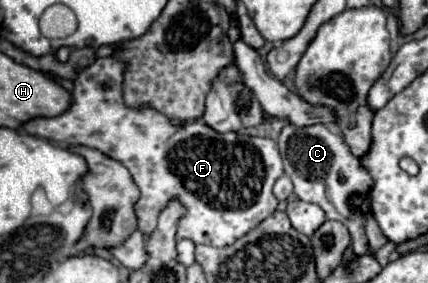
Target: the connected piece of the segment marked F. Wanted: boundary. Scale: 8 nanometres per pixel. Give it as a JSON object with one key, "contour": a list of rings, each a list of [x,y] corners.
{"contour":[[[99,58],[95,60],[89,68],[83,68],[75,80],[75,90],[73,90],[73,104],[71,108],[61,114],[61,116],[55,116],[55,118],[37,118],[37,120],[29,120],[27,124],[23,124],[23,132],[31,134],[31,136],[39,136],[39,138],[45,138],[45,140],[51,140],[55,144],[61,144],[61,146],[87,146],[87,148],[95,148],[99,152],[103,152],[105,156],[121,162],[133,176],[133,182],[137,184],[141,196],[135,204],[135,214],[137,214],[137,228],[143,232],[143,234],[151,234],[153,228],[157,226],[157,216],[163,208],[169,206],[169,202],[173,200],[179,200],[185,208],[187,208],[187,214],[181,216],[179,224],[177,224],[177,240],[183,240],[183,238],[189,238],[193,240],[195,244],[211,244],[211,246],[229,246],[233,244],[235,240],[239,240],[243,234],[247,234],[249,230],[253,230],[257,224],[261,224],[267,216],[271,216],[277,206],[279,206],[279,200],[275,198],[273,194],[273,184],[277,182],[277,178],[283,174],[283,162],[281,162],[281,156],[277,152],[277,144],[271,140],[271,138],[261,138],[261,136],[247,136],[247,134],[239,134],[239,132],[227,132],[227,134],[221,134],[217,130],[213,130],[211,126],[207,126],[203,120],[199,122],[187,122],[183,126],[173,126],[165,116],[161,116],[157,110],[133,110],[133,108],[127,108],[123,104],[123,92],[121,92],[121,82],[123,82],[123,64],[115,58]]]}

